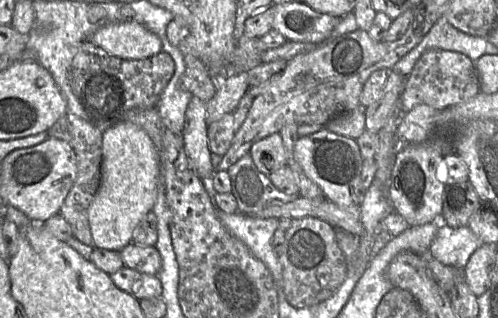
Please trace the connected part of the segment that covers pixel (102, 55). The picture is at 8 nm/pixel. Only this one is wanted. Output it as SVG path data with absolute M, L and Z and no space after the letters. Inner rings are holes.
M85 41L80 45L68 71L72 90L68 90L64 97L67 114L90 122L104 133L124 120L130 110L154 108L174 71L175 62L167 52L161 51L144 59L123 59Z

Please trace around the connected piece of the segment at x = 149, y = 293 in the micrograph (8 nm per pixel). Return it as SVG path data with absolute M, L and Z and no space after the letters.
M126 266L110 275L113 283L120 290L137 300L161 298L162 284L158 276L138 272Z

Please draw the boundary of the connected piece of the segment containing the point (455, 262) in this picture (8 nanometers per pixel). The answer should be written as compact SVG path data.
M440 224L430 252L442 264L464 269L473 252L482 244L468 226L453 228Z

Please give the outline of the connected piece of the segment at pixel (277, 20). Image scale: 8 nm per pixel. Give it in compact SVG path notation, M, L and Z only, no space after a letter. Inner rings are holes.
M300 1L274 4L273 29L279 31L287 41L322 43L331 37L339 20L340 17L317 12Z

